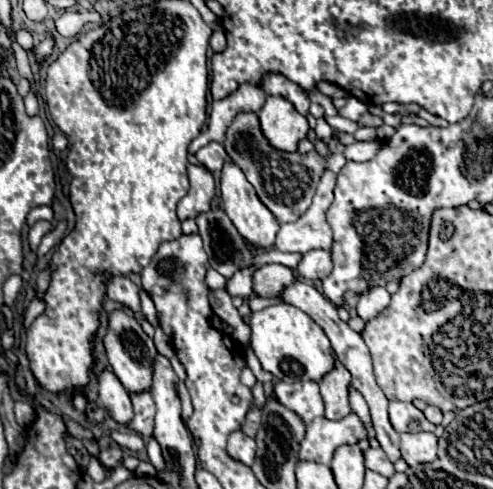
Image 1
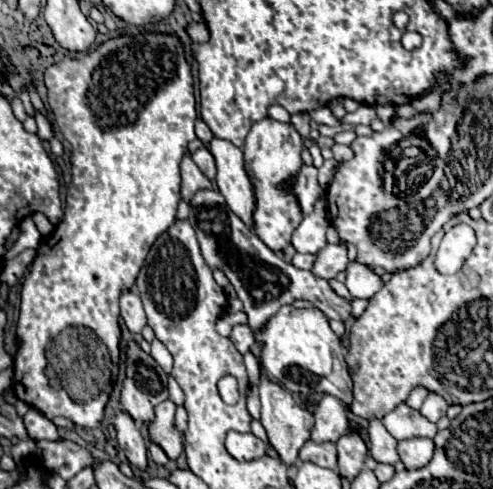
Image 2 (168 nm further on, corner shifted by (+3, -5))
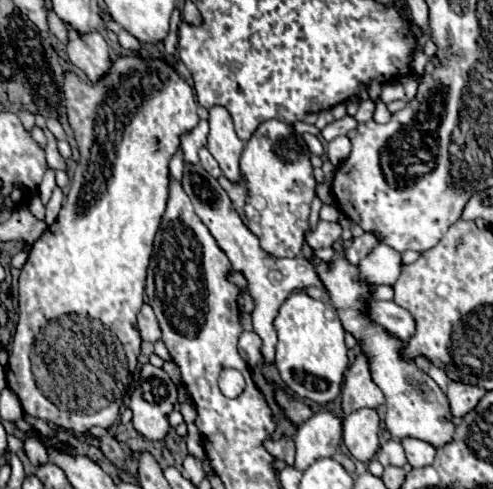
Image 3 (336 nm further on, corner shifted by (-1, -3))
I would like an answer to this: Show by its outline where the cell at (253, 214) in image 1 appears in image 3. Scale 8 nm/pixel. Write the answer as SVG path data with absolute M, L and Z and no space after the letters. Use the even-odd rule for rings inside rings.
M223 106L209 110L209 142L207 150L213 154L213 158L219 162L223 176L231 182L241 180L241 168L239 158L243 152L243 142L237 138L233 130L233 122L229 112L225 112Z

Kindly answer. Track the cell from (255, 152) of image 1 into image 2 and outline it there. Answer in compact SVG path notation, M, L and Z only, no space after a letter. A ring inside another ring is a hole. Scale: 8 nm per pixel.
M303 166L297 174L297 182L293 184L293 192L299 200L299 206L303 214L309 214L315 206L315 202L321 198L323 190L317 182L317 168L315 166Z

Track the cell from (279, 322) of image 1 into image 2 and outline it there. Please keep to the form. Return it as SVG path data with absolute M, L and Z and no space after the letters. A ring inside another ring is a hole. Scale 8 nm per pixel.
M287 304L265 324L257 338L263 342L261 360L267 372L283 388L303 396L331 394L345 404L351 404L353 382L347 372L345 348L331 330L329 318L319 308L295 308Z

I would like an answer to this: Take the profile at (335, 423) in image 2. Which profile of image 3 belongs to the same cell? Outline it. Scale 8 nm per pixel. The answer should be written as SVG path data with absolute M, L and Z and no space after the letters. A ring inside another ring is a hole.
M321 410L299 426L295 436L295 468L305 470L317 458L333 456L341 446L341 418L331 410Z

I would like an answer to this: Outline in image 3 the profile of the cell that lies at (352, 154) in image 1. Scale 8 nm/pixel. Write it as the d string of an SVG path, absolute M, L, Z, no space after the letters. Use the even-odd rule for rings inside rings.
M337 136L335 140L329 142L327 154L329 154L329 160L333 166L343 164L349 158L349 152L351 152L351 140L347 136Z

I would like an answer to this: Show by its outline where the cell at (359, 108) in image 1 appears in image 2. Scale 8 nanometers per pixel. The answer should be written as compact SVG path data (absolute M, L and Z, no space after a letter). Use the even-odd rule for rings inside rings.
M327 106L317 108L317 110L309 112L309 114L311 114L311 118L313 118L315 122L319 122L319 124L327 124L327 126L337 126L337 124L339 124L339 120L331 114L331 110L329 110Z

